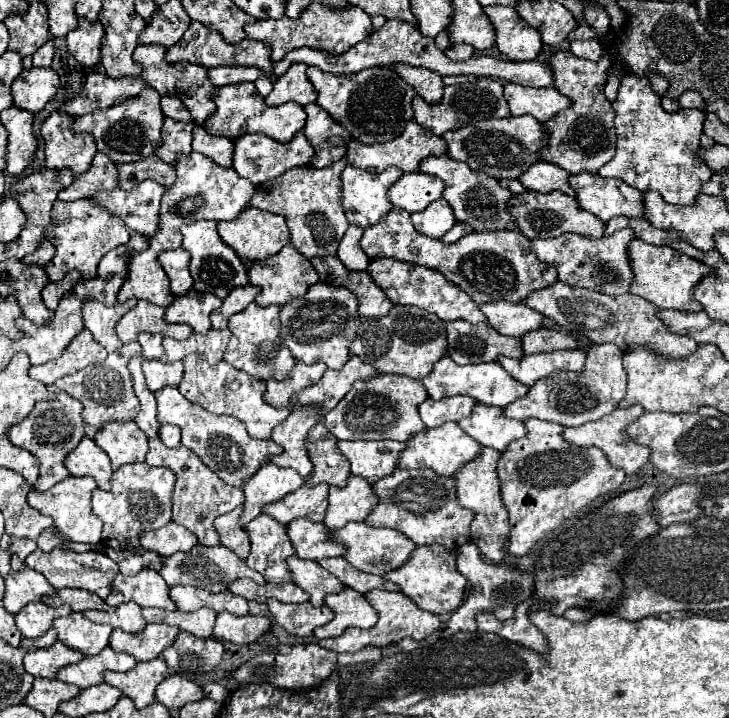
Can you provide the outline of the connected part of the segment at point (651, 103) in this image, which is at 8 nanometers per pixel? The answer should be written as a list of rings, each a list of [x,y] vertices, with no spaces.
[[[626,74],[622,78],[618,98],[612,106],[616,114],[616,154],[598,170],[598,174],[604,178],[618,178],[638,190],[656,190],[666,202],[672,204],[692,204],[700,194],[700,186],[712,176],[712,172],[696,158],[704,112],[664,112],[660,106],[660,96],[648,78],[634,74]]]

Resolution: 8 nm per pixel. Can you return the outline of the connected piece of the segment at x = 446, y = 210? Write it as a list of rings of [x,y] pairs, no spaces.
[[[436,200],[428,204],[428,208],[424,208],[422,212],[410,214],[410,218],[414,228],[420,234],[426,234],[430,238],[442,238],[456,224],[452,208],[444,200]]]

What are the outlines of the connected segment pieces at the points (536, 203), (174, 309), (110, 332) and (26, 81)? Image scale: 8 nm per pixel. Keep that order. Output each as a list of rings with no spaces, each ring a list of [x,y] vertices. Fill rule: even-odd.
[[[524,192],[518,196],[512,196],[508,200],[508,212],[514,218],[514,222],[518,224],[520,232],[524,236],[528,236],[530,240],[534,238],[554,238],[566,232],[576,232],[588,238],[600,238],[604,232],[604,222],[600,222],[596,216],[588,214],[586,210],[580,210],[580,206],[576,206],[576,198],[564,194],[564,192],[548,192],[548,194],[540,194],[540,192]]]
[[[194,288],[182,296],[176,296],[174,302],[166,308],[164,320],[168,322],[186,322],[194,332],[206,334],[210,330],[210,312],[220,306],[220,298],[208,292],[196,292]]]
[[[130,298],[128,302],[120,304],[112,304],[112,306],[104,306],[100,302],[94,302],[94,300],[86,300],[82,304],[82,316],[84,316],[84,326],[92,332],[94,340],[98,344],[102,344],[108,352],[116,352],[122,342],[118,340],[116,332],[114,332],[114,326],[116,322],[136,306],[136,298]]]
[[[28,68],[12,82],[12,96],[18,108],[40,112],[58,90],[58,74],[52,68]]]

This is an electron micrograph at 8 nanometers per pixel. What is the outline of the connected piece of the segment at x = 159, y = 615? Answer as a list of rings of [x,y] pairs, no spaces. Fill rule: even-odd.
[[[144,608],[142,616],[146,622],[170,624],[202,638],[212,636],[212,626],[216,620],[216,612],[210,608],[200,608],[196,612],[180,612],[180,610],[166,612],[166,610],[156,610],[156,608]]]

